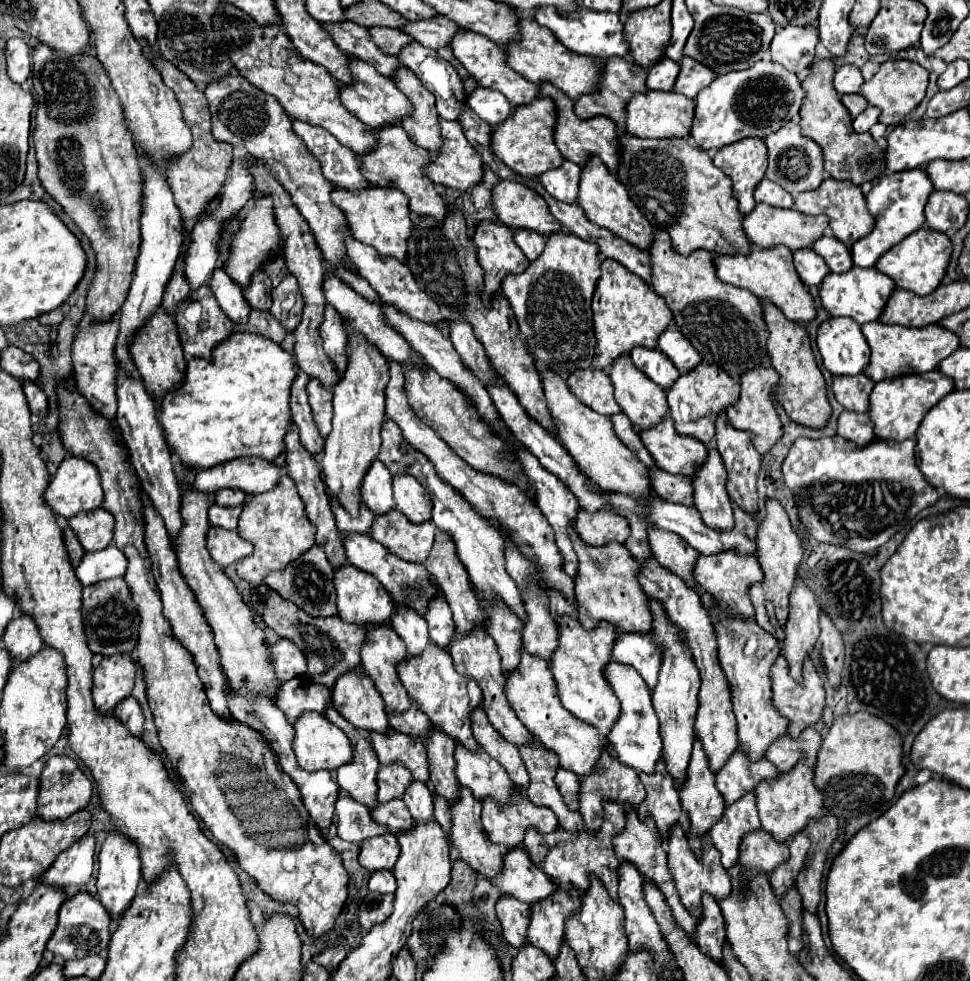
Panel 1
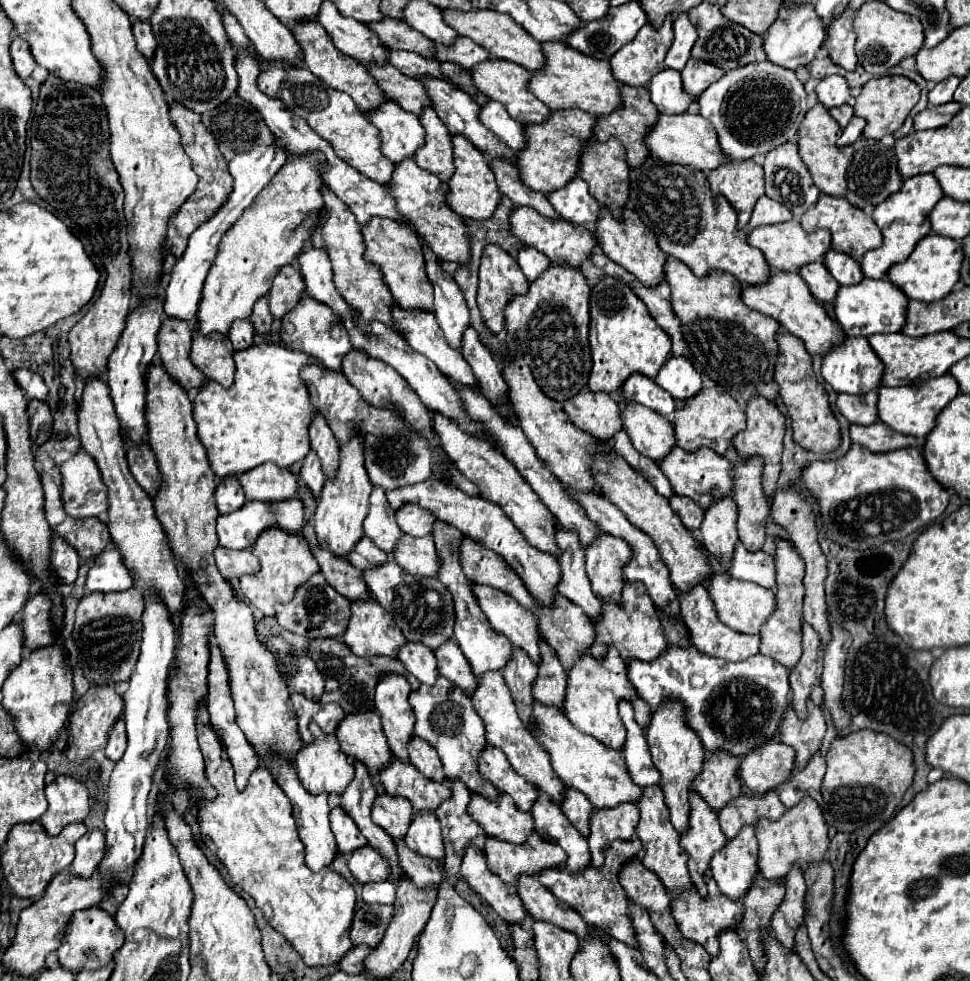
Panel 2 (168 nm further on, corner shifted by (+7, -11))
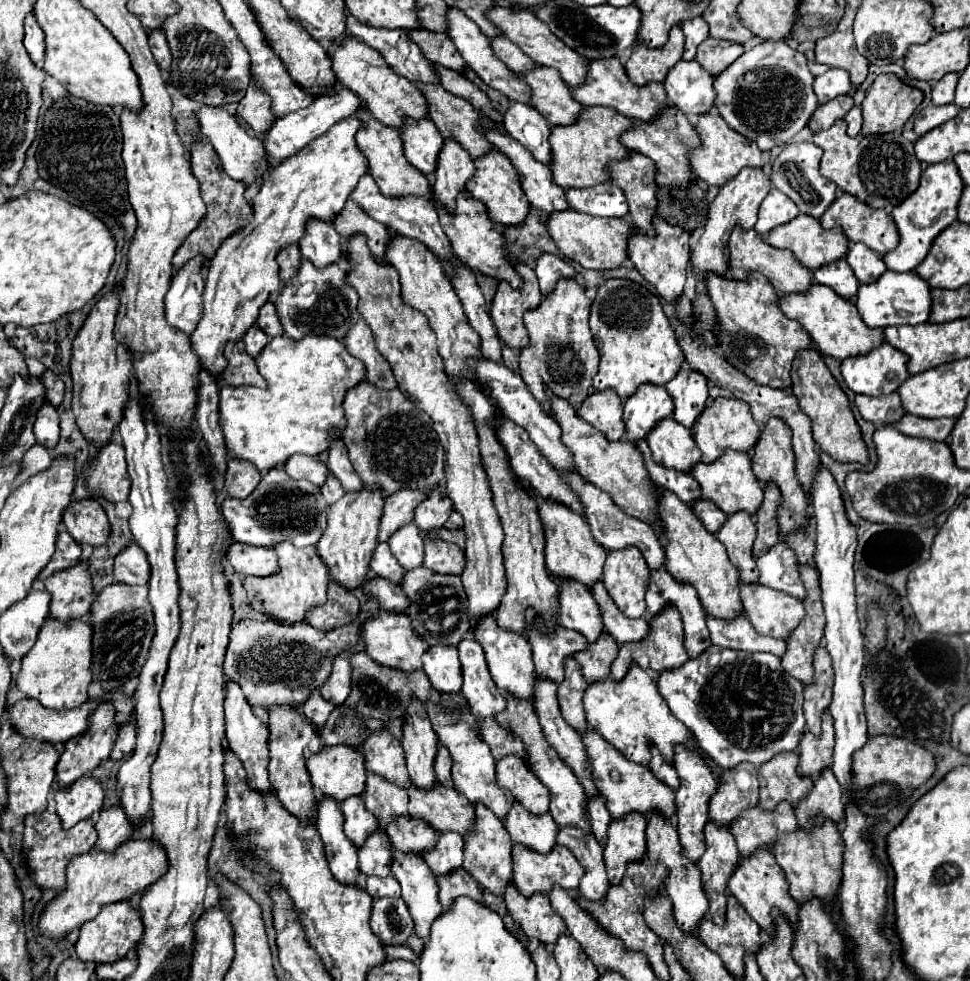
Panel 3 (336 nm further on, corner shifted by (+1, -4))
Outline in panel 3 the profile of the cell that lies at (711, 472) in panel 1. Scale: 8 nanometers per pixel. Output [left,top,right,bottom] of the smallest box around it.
[717,512,759,584]

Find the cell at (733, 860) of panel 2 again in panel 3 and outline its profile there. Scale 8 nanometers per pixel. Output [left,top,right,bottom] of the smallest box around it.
[729,848,799,936]

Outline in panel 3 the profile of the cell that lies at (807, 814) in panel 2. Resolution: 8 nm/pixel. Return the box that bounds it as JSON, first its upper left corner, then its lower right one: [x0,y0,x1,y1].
[773,822,843,906]

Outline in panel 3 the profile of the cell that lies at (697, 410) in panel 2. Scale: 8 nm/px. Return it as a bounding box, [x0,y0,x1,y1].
[693,398,759,464]

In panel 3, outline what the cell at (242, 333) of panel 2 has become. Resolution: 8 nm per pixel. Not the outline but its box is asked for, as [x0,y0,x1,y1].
[243,326,269,358]

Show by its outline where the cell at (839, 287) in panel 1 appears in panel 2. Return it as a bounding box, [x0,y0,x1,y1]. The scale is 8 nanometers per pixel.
[835,279,907,337]

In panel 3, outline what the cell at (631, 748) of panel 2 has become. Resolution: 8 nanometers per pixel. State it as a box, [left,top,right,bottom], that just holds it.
[649,748,681,790]

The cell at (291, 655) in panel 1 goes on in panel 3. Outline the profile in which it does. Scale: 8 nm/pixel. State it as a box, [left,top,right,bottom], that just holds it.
[319,656,351,706]

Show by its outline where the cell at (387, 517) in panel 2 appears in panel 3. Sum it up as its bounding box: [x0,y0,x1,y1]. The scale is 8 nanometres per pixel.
[391,524,425,570]

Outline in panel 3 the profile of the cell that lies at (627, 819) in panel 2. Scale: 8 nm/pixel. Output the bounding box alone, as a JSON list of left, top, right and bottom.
[605,814,647,884]

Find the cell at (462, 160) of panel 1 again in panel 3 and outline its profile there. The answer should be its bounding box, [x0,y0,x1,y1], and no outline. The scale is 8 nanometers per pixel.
[467,150,531,226]

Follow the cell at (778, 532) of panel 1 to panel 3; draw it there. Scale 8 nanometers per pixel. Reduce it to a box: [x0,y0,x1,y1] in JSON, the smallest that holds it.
[781,566,825,686]

